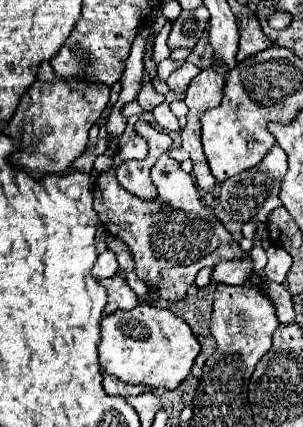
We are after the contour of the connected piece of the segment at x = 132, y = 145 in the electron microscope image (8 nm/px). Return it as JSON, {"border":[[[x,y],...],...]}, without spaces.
{"border":[[[131,116],[127,120],[127,128],[119,140],[119,150],[113,158],[113,168],[117,168],[125,160],[141,160],[149,152],[147,142],[135,134],[135,122],[137,122],[137,116]]]}

